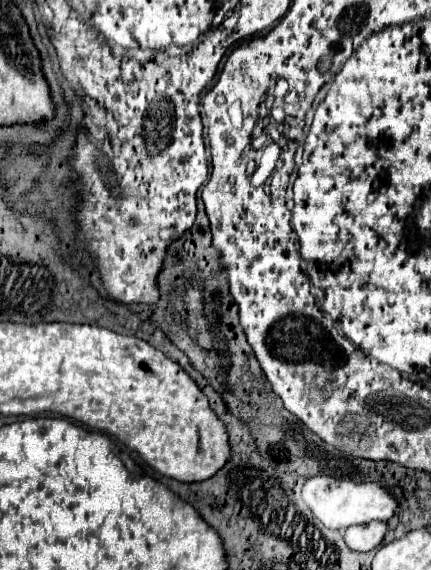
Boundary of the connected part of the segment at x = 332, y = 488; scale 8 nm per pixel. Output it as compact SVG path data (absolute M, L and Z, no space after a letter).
M312 476L302 488L302 500L312 508L314 516L330 530L344 530L354 524L366 524L372 520L390 520L396 510L396 500L374 482L336 480L328 476Z

